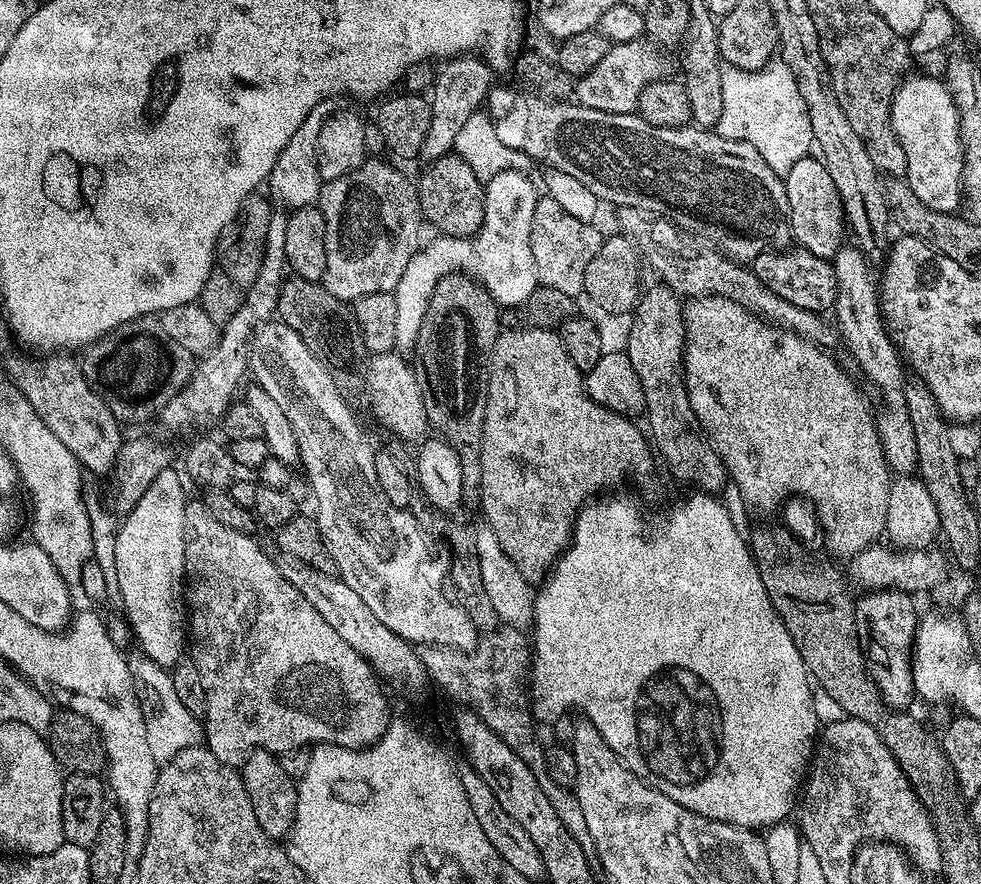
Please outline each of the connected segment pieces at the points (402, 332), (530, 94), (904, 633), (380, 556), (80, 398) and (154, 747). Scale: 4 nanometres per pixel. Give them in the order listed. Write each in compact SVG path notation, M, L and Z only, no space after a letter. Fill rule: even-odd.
M438 234L428 241L412 256L399 279L398 286L393 295L396 302L396 314L394 314L395 349L400 352L411 351L416 344L418 330L426 314L426 306L429 305L434 286L442 277L450 273L459 272L464 269L464 237L446 236Z
M493 87L488 93L486 101L486 112L492 119L494 130L497 131L498 138L501 139L506 146L513 149L516 154L525 152L532 160L537 160L540 164L545 164L548 168L557 168L564 176L569 176L572 180L584 184L588 180L588 188L600 200L612 204L616 208L622 206L634 206L638 210L650 210L654 214L662 214L670 222L674 222L682 230L692 233L694 236L700 237L701 240L709 243L724 255L737 262L750 262L758 254L770 252L773 250L784 250L789 247L792 240L792 226L788 222L788 199L786 198L786 190L784 189L783 179L774 170L770 170L770 166L766 166L766 162L762 158L762 154L758 154L758 150L754 150L754 146L750 146L746 142L738 142L737 140L727 140L726 137L717 134L712 130L705 130L697 126L685 126L679 128L664 127L662 125L650 126L649 122L644 121L635 111L630 113L607 113L604 110L588 109L586 106L577 102L561 102L559 100L548 100L536 94L532 90L526 92L515 92L512 88ZM624 172L628 172L628 184L624 184L624 188L620 188L620 176L624 176Z
M893 590L865 591L860 597L855 601L856 629L868 661L868 673L889 709L907 709L907 704L914 700L912 646L916 642L918 623L916 600L907 592Z
M269 322L261 324L252 334L252 341L248 343L248 370L251 379L259 384L266 394L274 398L274 401L280 405L285 411L286 417L289 418L289 424L293 427L294 434L297 436L298 450L300 451L299 467L304 467L304 472L308 475L308 480L312 483L312 496L316 499L316 513L314 519L316 525L320 528L320 533L324 539L326 550L330 554L330 558L336 564L336 572L339 578L344 580L345 584L350 586L351 590L362 598L370 606L371 613L375 615L382 622L382 625L388 626L394 634L398 634L404 640L411 642L416 646L427 646L430 644L438 644L442 648L455 648L457 650L471 650L475 648L478 639L478 631L474 625L473 617L469 616L468 611L465 610L463 603L457 602L454 599L453 593L449 591L450 588L450 572L444 564L440 561L438 553L432 549L433 541L430 539L429 533L425 532L420 527L420 521L415 515L411 516L411 511L408 508L399 508L394 506L394 502L390 502L390 498L386 498L386 494L382 494L382 486L378 486L378 478L376 477L376 452L370 441L364 437L363 427L361 423L353 423L352 417L357 414L354 411L351 403L341 401L341 395L335 396L332 392L331 381L324 375L324 371L320 365L316 364L313 355L309 350L306 350L306 342L299 332L295 332L290 326L286 326L283 322Z
M71 355L51 356L54 357L46 361L41 368L36 364L27 364L24 360L14 361L11 379L14 384L16 379L15 387L23 392L30 406L34 406L38 418L46 422L46 426L50 426L53 434L58 434L62 446L66 446L66 450L74 454L81 468L89 468L97 474L111 473L122 445L119 424L121 421L117 413L95 387L92 389L88 385L83 370L68 357Z
M134 650L127 653L128 669L132 680L136 683L137 693L143 694L144 721L146 722L146 738L150 738L150 750L156 753L157 761L164 762L181 752L184 748L193 747L196 731L201 731L202 724L197 713L186 710L178 694L174 694L172 673L167 667L156 664L144 651Z

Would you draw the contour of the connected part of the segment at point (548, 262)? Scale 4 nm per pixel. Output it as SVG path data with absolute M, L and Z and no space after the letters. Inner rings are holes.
M541 195L534 210L533 232L530 243L534 252L537 278L541 285L554 287L566 295L579 297L584 290L586 266L590 258L598 254L602 235L592 224L579 220L572 212L567 212L552 196Z

